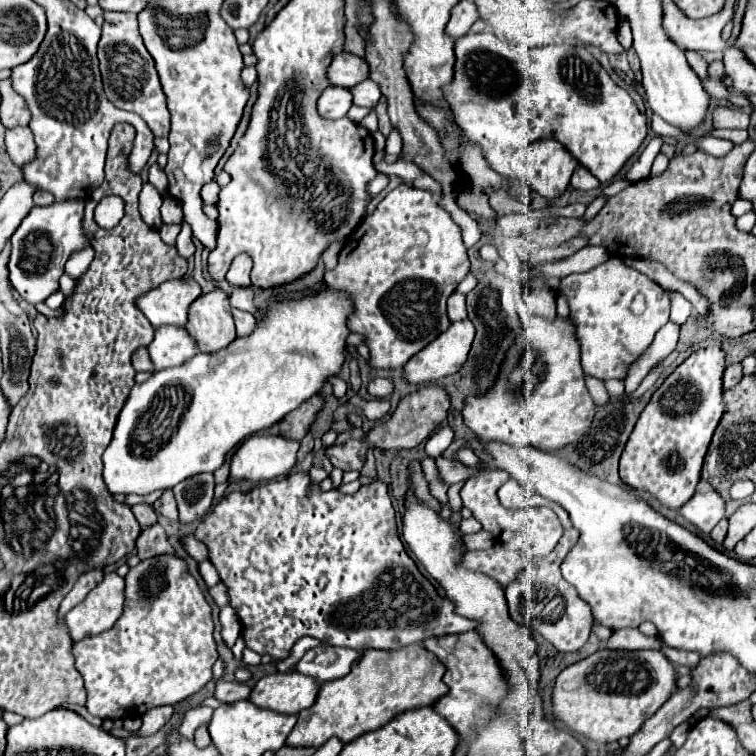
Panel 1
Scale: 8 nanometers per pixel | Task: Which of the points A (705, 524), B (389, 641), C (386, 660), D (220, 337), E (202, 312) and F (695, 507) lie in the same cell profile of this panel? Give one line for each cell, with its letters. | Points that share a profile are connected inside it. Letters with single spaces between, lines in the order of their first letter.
A F
B
C
D E

